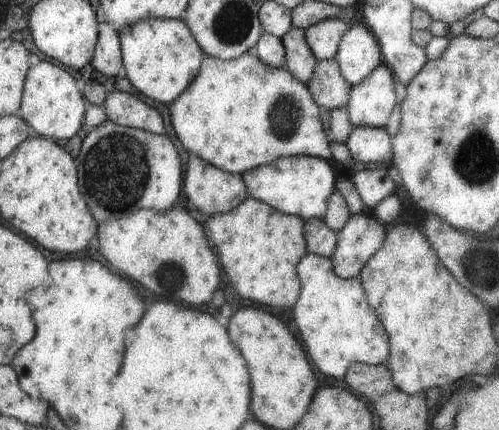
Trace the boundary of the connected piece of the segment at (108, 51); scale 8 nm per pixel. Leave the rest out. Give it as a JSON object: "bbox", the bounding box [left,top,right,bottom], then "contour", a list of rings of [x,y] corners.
{"bbox":[90,22,123,76],"contour":[[[101,22],[98,27],[97,43],[90,64],[100,75],[117,76],[123,74],[120,35],[113,27]]]}

